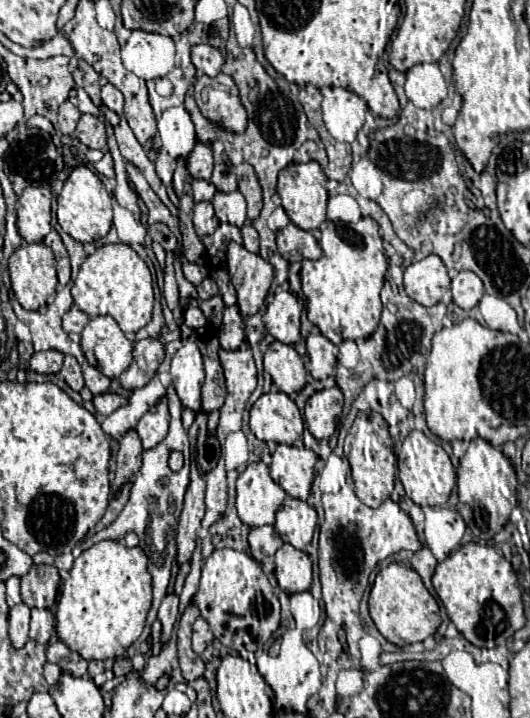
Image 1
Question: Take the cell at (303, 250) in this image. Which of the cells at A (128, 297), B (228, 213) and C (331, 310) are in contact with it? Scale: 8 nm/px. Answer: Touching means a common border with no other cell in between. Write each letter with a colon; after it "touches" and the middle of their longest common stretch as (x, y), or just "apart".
A: apart
B: apart
C: touches (318, 257)

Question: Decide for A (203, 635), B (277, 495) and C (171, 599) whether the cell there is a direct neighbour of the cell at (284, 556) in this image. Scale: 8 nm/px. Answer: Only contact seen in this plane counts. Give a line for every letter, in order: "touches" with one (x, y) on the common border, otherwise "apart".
A: apart
B: apart
C: apart

